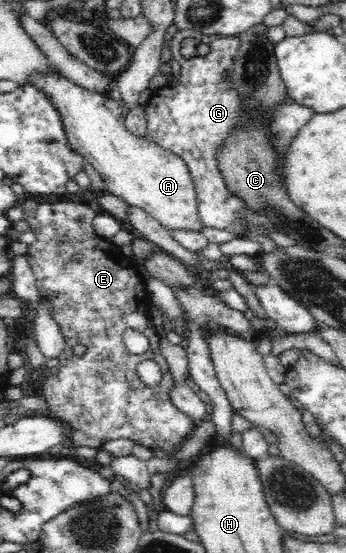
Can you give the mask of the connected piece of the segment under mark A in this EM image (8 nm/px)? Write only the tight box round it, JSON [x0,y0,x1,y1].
[30,74,204,232]

